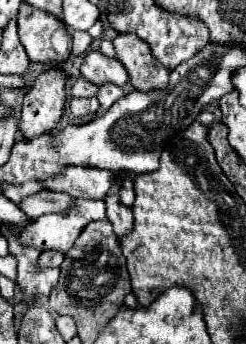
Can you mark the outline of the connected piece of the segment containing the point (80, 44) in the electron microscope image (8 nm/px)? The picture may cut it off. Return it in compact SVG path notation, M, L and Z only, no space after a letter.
M73 32L73 48L71 48L71 56L79 56L87 50L87 46L91 44L91 36L87 32Z

